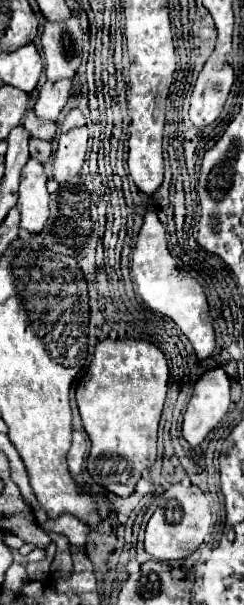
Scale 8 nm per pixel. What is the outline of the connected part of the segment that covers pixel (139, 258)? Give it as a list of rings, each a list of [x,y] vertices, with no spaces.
[[[148,211],[144,215],[144,223],[138,233],[136,247],[132,249],[132,277],[134,277],[134,283],[138,287],[142,301],[152,311],[168,315],[182,329],[182,333],[190,339],[198,359],[206,359],[214,351],[214,327],[212,327],[210,307],[208,307],[202,285],[194,277],[186,275],[172,259],[164,233],[166,231],[158,215],[154,211]]]

